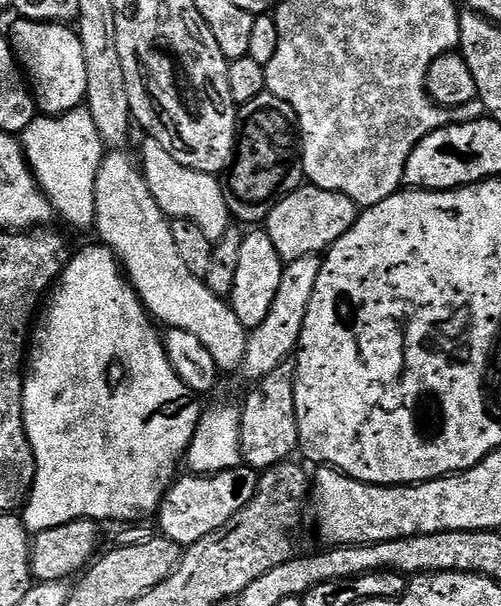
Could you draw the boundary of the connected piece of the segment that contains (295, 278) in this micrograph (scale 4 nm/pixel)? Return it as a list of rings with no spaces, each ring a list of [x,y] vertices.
[[[307,256],[291,261],[285,267],[282,286],[278,286],[278,294],[274,294],[274,306],[270,306],[270,314],[266,314],[266,322],[262,322],[262,326],[251,329],[248,338],[248,353],[242,372],[243,375],[248,375],[252,382],[259,382],[279,364],[285,363],[291,357],[288,356],[291,352],[293,355],[297,351],[306,314],[314,298],[314,286],[318,286],[321,263],[320,256]]]

